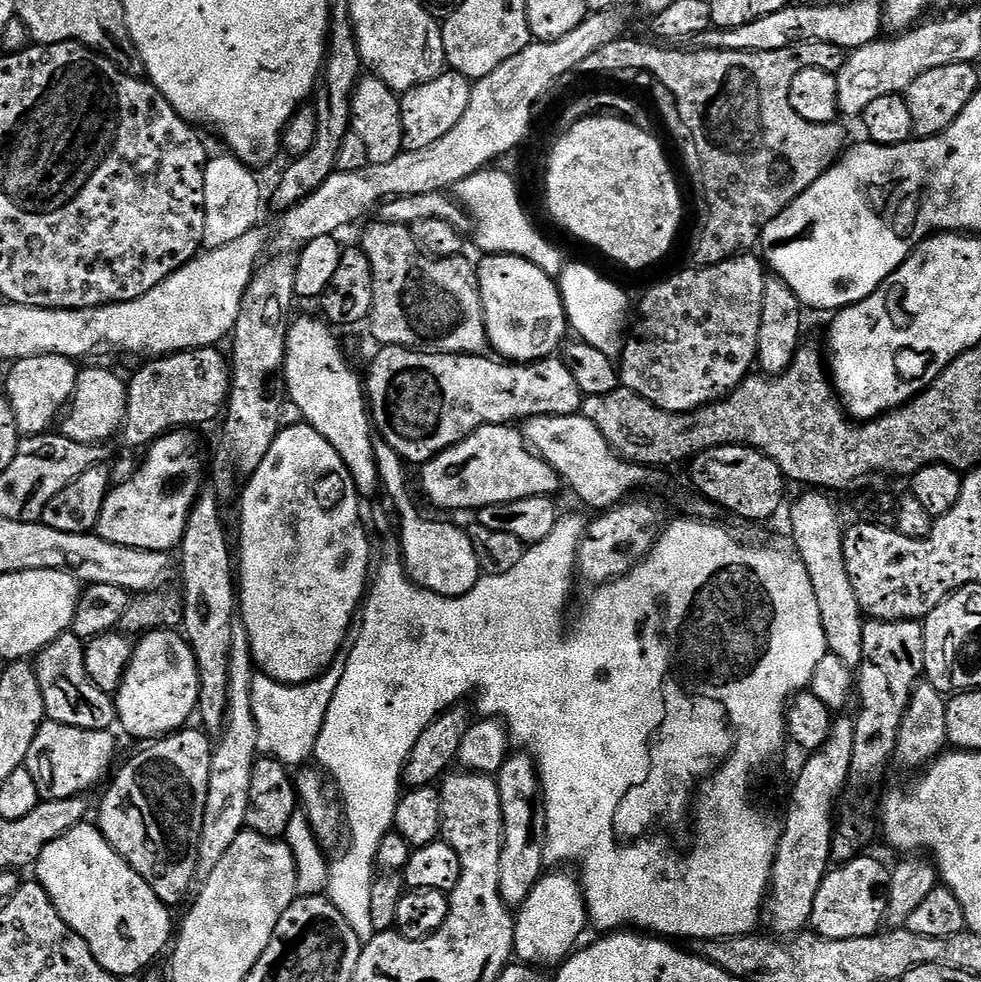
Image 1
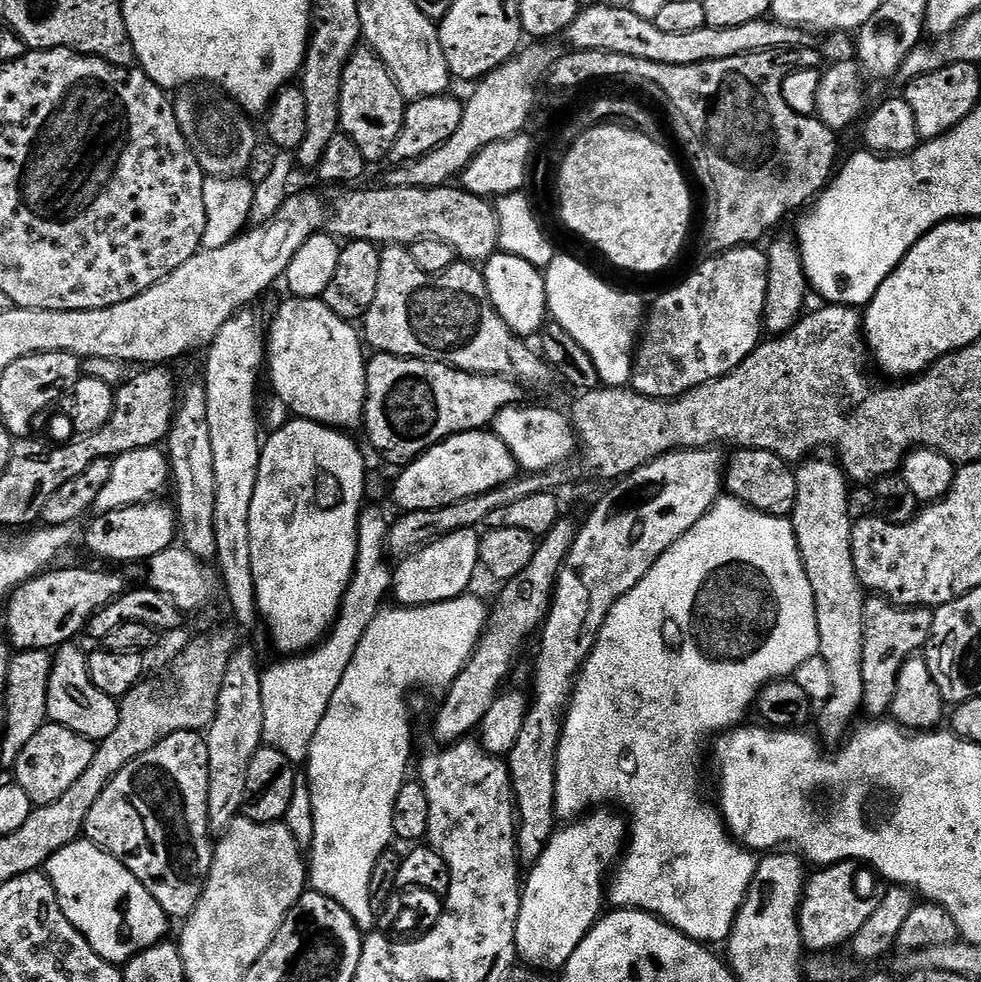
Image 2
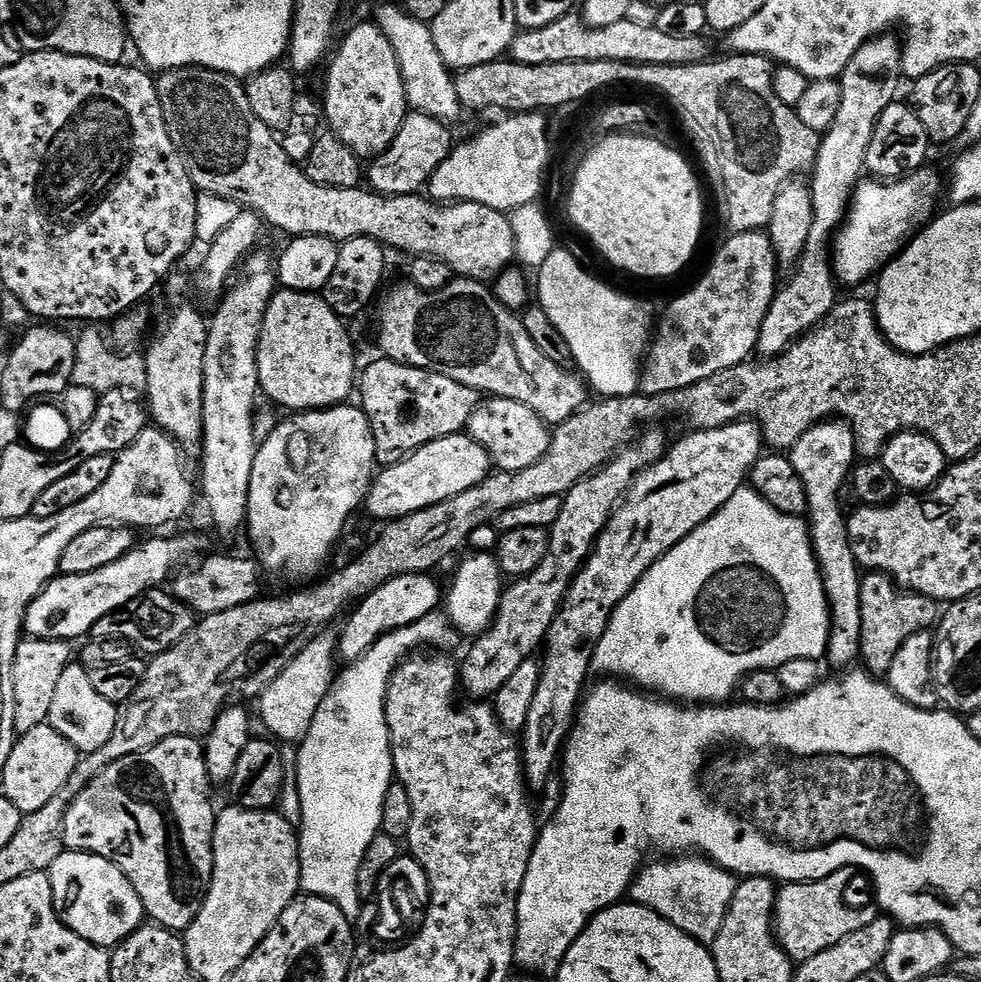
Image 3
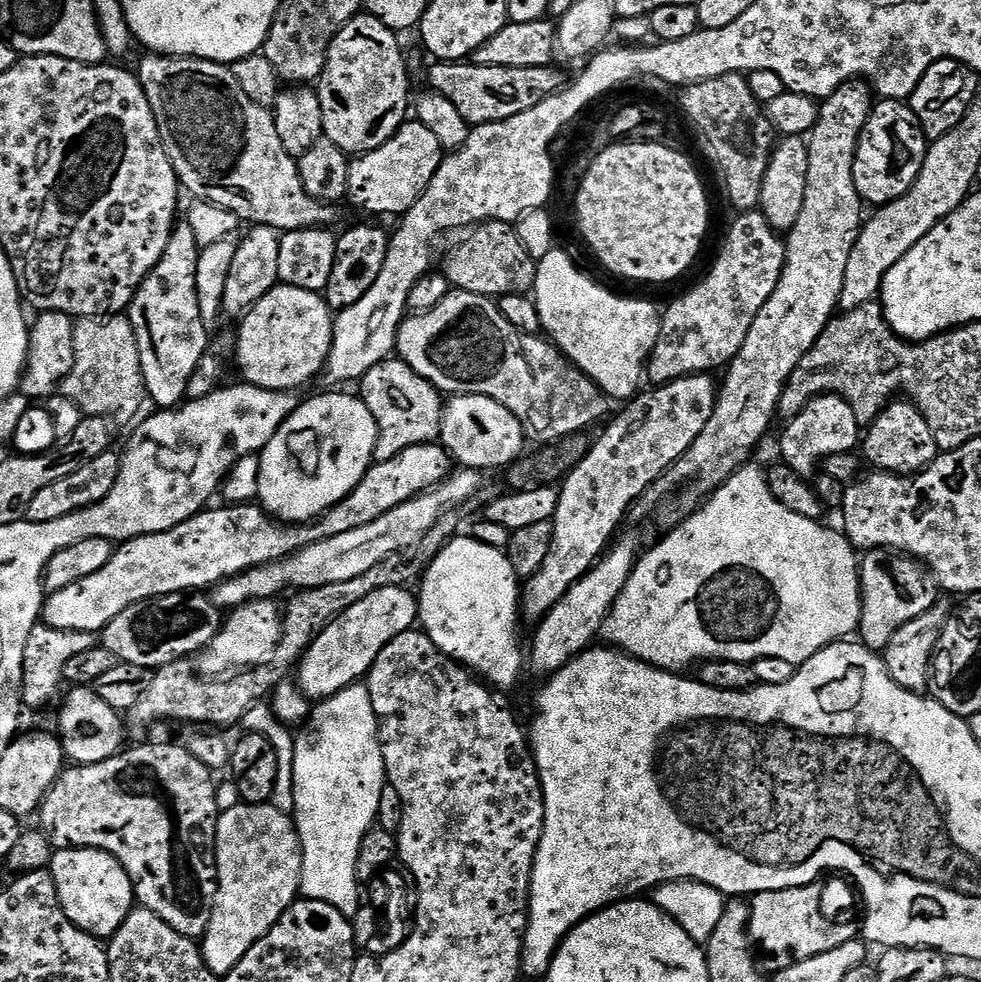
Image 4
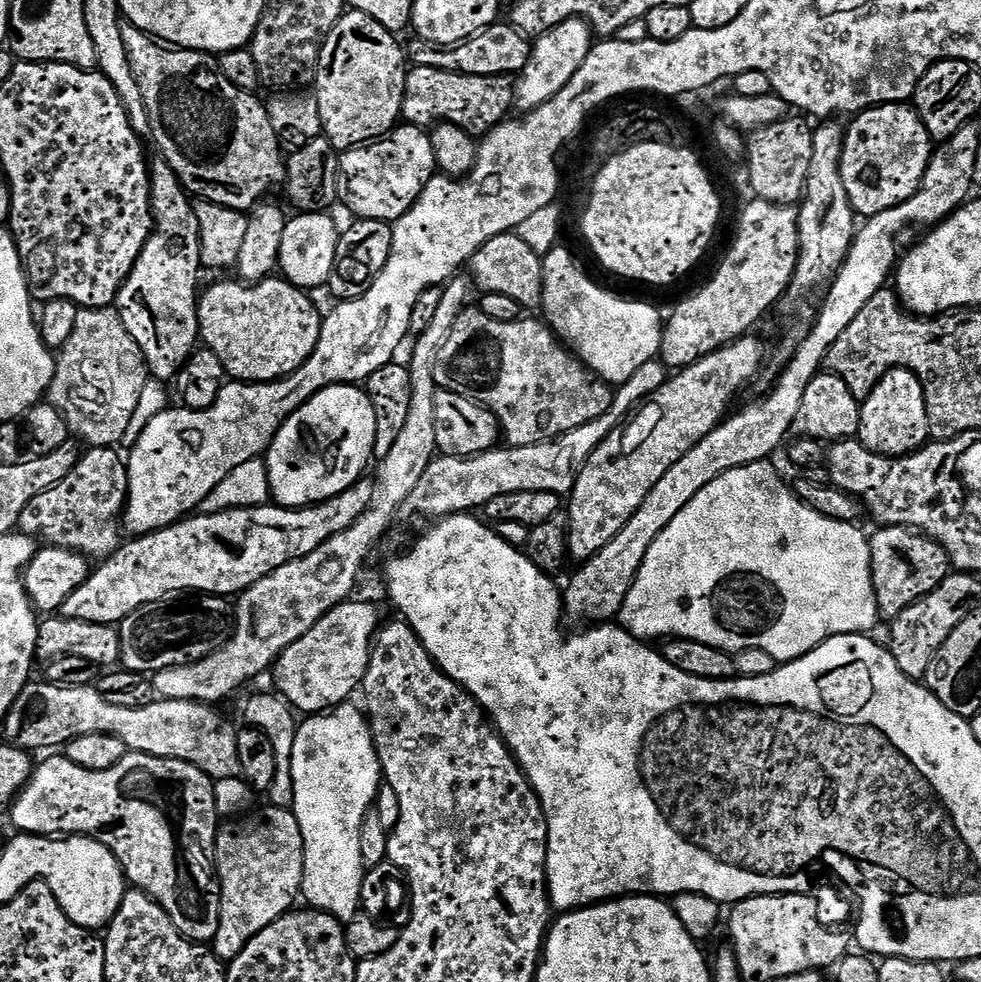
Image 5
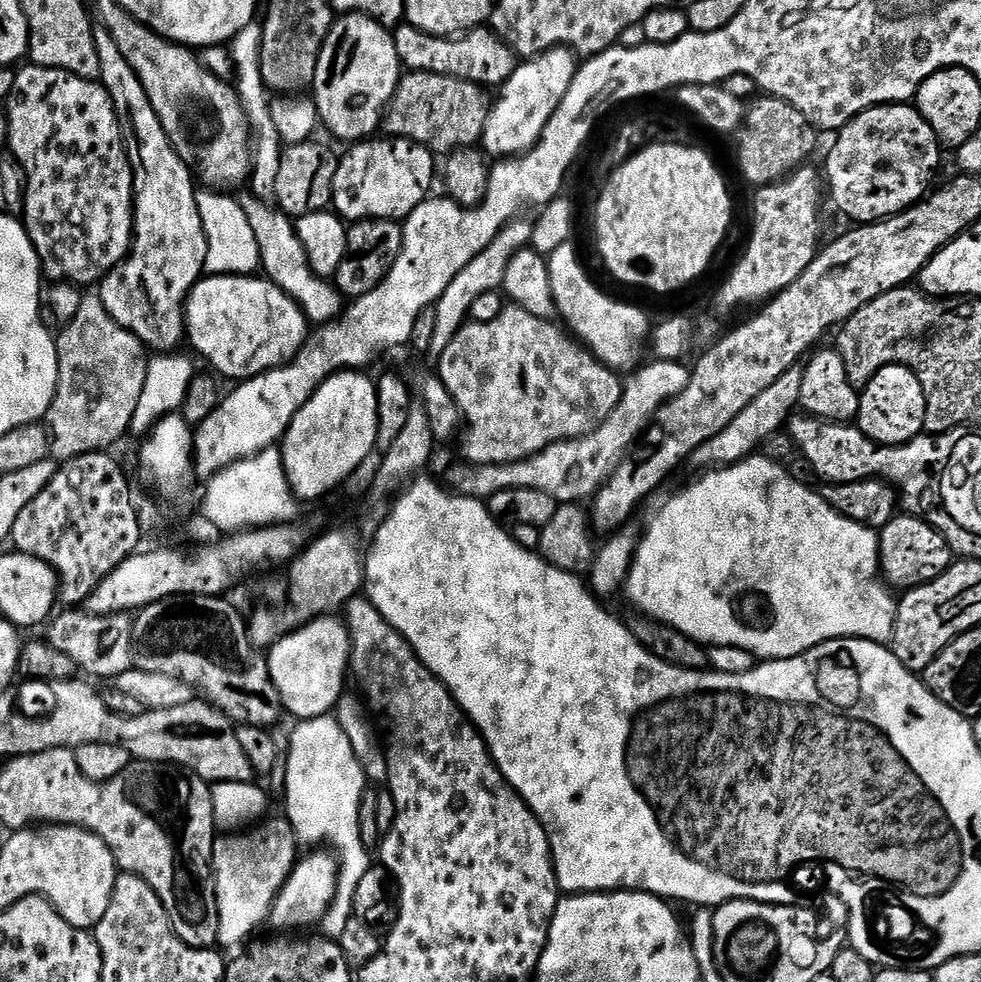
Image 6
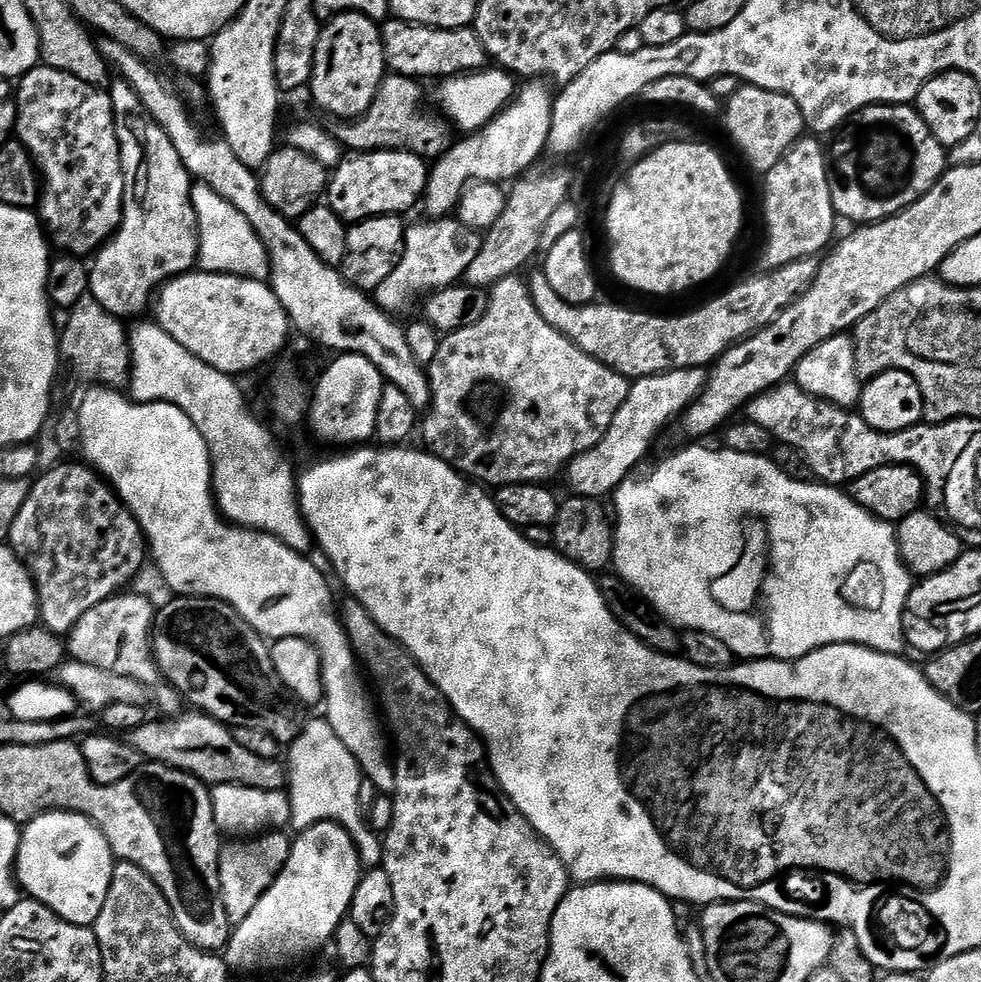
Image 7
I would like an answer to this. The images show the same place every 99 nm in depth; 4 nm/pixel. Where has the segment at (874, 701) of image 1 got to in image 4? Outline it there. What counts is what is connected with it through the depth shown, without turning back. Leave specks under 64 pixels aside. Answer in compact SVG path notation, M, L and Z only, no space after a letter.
M870 548L863 553L860 565L860 626L858 629L859 643L869 648L871 652L877 654L883 653L885 648L890 646L890 642L894 638L894 634L898 634L898 630L902 630L902 626L906 626L906 622L914 622L914 618L918 618L918 614L926 614L926 610L930 610L938 603L942 596L940 583L936 581L936 576L928 569L921 560L915 560L912 556L908 556L905 552L898 551L897 548Z

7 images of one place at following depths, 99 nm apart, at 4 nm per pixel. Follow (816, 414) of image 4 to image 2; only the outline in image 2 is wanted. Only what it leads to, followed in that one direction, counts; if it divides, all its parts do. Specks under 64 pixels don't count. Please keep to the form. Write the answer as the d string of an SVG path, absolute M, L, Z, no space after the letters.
M809 458L795 469L796 485L798 486L798 494L794 498L794 510L790 517L792 529L794 530L794 538L798 542L798 550L802 558L802 566L806 570L806 578L810 578L810 590L814 590L814 606L816 607L816 617L818 618L818 646L820 651L818 655L822 658L822 662L826 662L826 670L830 670L830 682L832 689L830 690L830 698L823 701L820 712L820 736L819 739L825 745L832 744L836 746L841 743L849 735L850 729L853 727L852 719L856 715L861 715L864 706L864 691L862 690L862 638L864 637L864 627L862 626L862 610L866 599L865 589L860 587L860 579L856 573L854 566L854 554L852 553L852 526L854 523L854 515L852 516L852 508L848 505L848 488L850 489L850 481L840 469L839 463L835 459L832 460L816 460L820 458Z

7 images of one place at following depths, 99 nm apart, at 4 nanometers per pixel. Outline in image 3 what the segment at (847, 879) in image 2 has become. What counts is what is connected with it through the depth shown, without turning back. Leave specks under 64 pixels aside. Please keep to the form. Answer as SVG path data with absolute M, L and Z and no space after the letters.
M843 868L834 874L823 876L821 880L809 880L798 884L785 883L777 891L774 935L793 962L801 962L821 954L856 930L870 925L878 917L875 907L851 908L844 901L844 891L847 890L852 875L852 868Z

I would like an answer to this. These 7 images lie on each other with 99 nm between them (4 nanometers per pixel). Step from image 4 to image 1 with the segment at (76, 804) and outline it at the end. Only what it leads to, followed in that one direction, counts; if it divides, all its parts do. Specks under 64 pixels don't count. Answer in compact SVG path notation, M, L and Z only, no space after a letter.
M185 726L179 732L141 747L144 749L137 756L130 757L121 766L120 773L118 768L111 777L110 783L103 789L104 797L100 800L98 827L101 834L131 868L138 870L138 874L146 878L146 882L152 887L154 894L158 894L160 901L169 906L180 904L184 899L187 901L192 883L194 888L198 880L198 842L204 825L214 744L209 733L199 727L192 727Z

